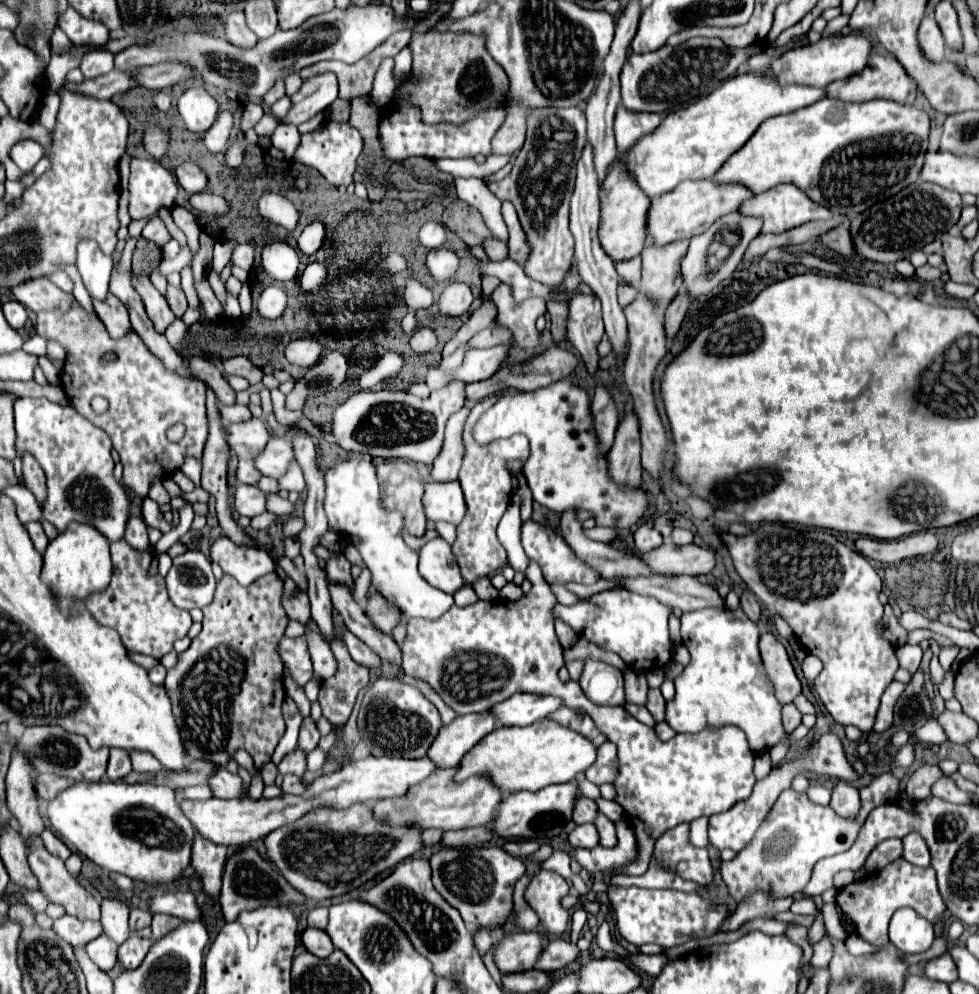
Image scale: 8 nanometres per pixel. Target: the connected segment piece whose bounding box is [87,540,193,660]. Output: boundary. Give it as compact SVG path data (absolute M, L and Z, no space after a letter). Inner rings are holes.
M125 540L110 544L113 563L113 575L109 588L97 596L87 600L87 610L101 624L115 628L123 640L123 646L129 652L149 654L153 658L161 658L173 650L173 642L177 638L187 636L191 628L191 616L187 610L179 610L171 604L165 588L163 576L149 576L149 556L135 552Z

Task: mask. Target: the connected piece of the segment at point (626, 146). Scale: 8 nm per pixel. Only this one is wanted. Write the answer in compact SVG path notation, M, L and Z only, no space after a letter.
M623 106L615 114L615 138L617 138L617 152L619 158L627 156L627 152L647 134L651 134L663 122L661 114L635 114L623 110Z

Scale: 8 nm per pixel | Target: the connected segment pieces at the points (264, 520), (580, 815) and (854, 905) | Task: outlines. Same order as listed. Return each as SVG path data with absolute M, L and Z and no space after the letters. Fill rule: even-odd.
M265 512L265 514L255 516L255 518L251 520L251 528L253 528L253 530L265 530L265 528L269 528L273 522L275 522L275 516L269 514L269 512Z
M581 796L581 798L577 800L577 804L575 804L573 820L575 820L577 824L593 824L593 822L595 822L595 818L597 818L597 814L599 814L597 804L595 804L593 800L589 800L589 798Z
M895 860L887 868L867 876L863 882L853 882L845 888L839 890L837 894L837 904L847 912L855 924L857 934L875 944L875 946L885 946L887 944L887 928L889 920L899 908L913 908L919 916L927 918L933 922L937 916L945 912L945 904L941 900L941 894L937 890L937 880L935 880L935 870L929 868L919 868L909 864L907 860Z

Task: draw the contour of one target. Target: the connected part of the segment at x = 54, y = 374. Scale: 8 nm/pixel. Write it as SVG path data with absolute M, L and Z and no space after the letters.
M39 358L39 366L41 366L41 370L43 370L43 374L45 374L45 378L49 380L49 382L57 382L59 380L59 370L47 360L47 358Z

